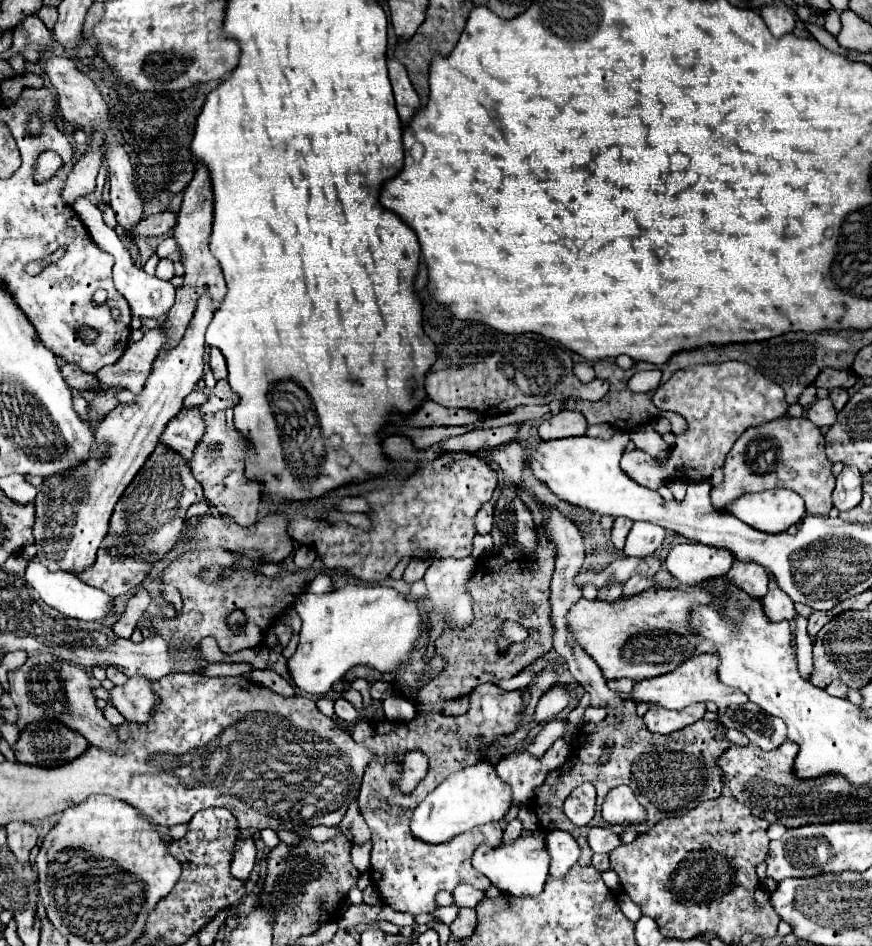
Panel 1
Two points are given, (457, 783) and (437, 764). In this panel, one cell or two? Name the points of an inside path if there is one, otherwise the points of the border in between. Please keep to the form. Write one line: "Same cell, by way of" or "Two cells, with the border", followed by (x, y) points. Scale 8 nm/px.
Two cells, with the border (495, 765), (482, 760), (480, 763), (448, 776), (418, 804), (417, 808), (412, 810), (412, 816)

